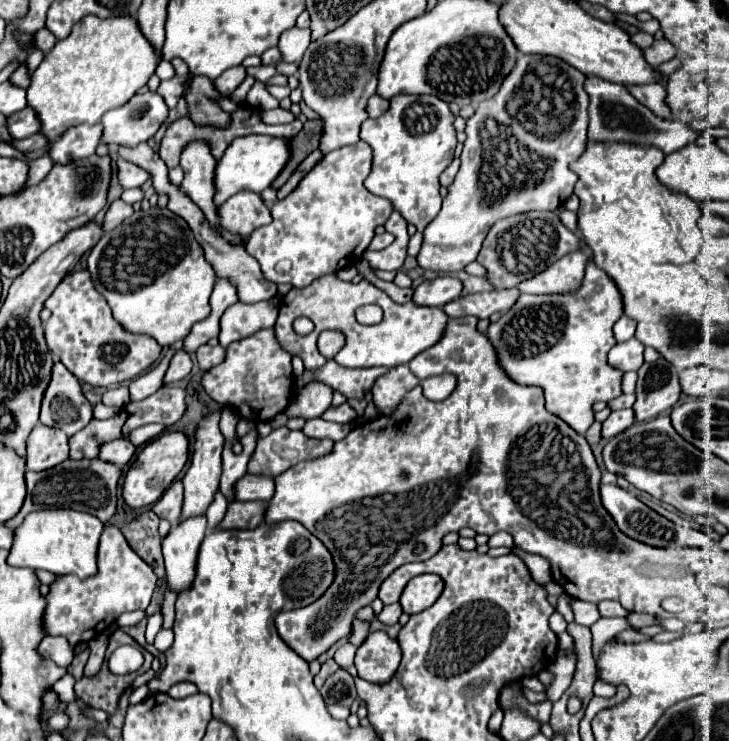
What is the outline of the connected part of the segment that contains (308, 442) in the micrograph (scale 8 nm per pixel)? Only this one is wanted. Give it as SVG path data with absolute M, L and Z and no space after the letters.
M277 428L269 436L257 440L257 448L249 462L251 474L279 476L285 470L293 468L297 462L323 456L333 450L333 440L313 440L307 438L301 430Z

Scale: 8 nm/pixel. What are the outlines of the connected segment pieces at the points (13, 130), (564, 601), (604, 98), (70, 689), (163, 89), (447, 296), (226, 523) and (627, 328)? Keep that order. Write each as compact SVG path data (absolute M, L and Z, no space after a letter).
M27 106L25 110L9 116L7 128L9 128L9 134L13 138L25 138L25 136L37 134L41 130L41 122L37 118L37 112L31 106Z
M563 592L558 597L557 606L555 608L557 612L562 614L567 623L571 623L574 621L574 614L571 610L570 600L571 597L567 593Z
M587 76L585 80L585 92L589 94L589 138L593 140L617 140L617 142L637 142L637 144L649 144L661 148L665 154L671 154L673 150L683 148L689 142L695 142L699 132L689 128L683 122L669 122L669 120L657 120L649 108L639 104L625 86L609 84L601 78Z
M67 673L53 685L54 691L59 695L62 702L72 703L75 701L75 683L75 678Z
M165 80L165 82L159 84L157 92L165 98L165 102L167 102L169 108L175 108L175 106L177 106L179 98L181 98L183 92L185 92L185 82L187 82L187 80Z
M443 276L435 280L427 280L413 292L413 302L421 306L445 306L447 302L461 296L463 282L459 278Z
M253 500L253 502L231 502L227 514L219 528L257 528L265 520L267 502Z
M621 316L615 326L613 326L613 332L615 332L615 338L617 342L625 342L629 338L635 336L635 328L637 328L637 322L631 320L629 316Z

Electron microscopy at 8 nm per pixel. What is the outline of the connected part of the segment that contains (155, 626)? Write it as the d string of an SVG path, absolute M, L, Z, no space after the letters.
M155 614L149 618L149 622L147 622L147 642L149 644L153 644L157 632L161 630L161 624L163 624L163 614Z

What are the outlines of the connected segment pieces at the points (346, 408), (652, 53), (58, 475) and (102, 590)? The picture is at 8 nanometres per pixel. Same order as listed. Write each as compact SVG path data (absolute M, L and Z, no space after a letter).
M345 402L341 406L331 406L329 410L325 410L321 414L321 418L327 422L335 422L339 424L351 423L355 420L355 410Z
M665 38L655 40L655 42L645 50L645 58L647 58L653 66L659 66L659 64L671 60L675 54L677 54L677 48L675 48L669 40L665 40Z
M65 460L57 468L51 468L49 472L25 472L27 480L27 498L23 508L15 518L7 522L9 528L21 526L23 518L35 510L47 510L47 508L71 508L81 510L87 514L97 516L103 524L117 512L117 484L121 478L121 468L97 460Z
M105 526L99 542L99 572L91 580L81 580L77 576L59 576L51 584L45 610L45 628L49 634L61 634L69 644L89 642L97 632L107 630L113 620L123 612L147 610L151 596L157 586L155 572L131 550L125 536L115 526Z

